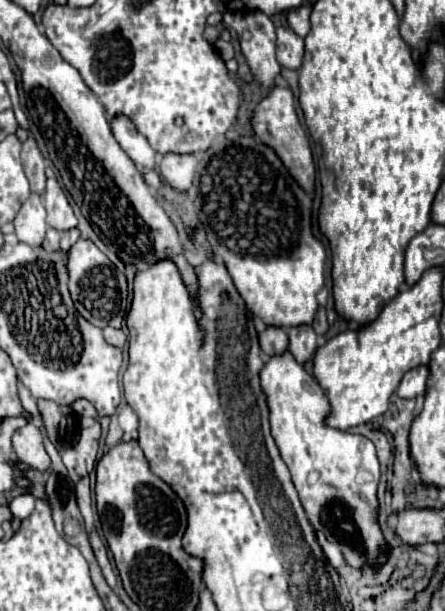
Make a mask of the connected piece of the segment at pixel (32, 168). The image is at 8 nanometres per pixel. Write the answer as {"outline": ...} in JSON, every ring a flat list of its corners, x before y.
{"outline":[[29,137,23,143,21,163,23,163,23,171,29,179,31,191,33,193,43,193,45,191,45,159,43,159,43,155,37,147,37,141,33,137]]}

